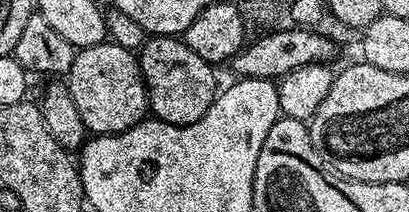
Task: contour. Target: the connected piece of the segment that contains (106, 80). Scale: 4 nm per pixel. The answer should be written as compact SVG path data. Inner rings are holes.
M105 40L77 49L66 75L74 108L82 116L85 131L97 134L121 134L149 117L148 89L140 71L139 57L131 49Z

